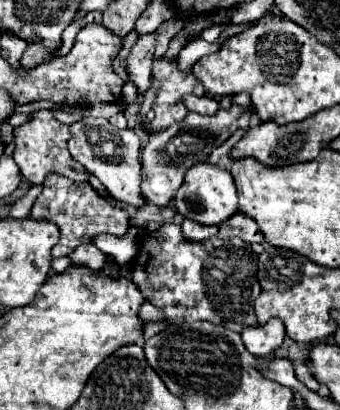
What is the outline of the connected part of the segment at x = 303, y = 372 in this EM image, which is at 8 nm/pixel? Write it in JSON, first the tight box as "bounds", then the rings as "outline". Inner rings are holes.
{"bounds":[293,364,319,390],"outline":[[[295,364],[293,368],[295,368],[295,376],[297,376],[307,388],[311,388],[311,390],[319,390],[319,382],[315,380],[315,376],[313,376],[311,370],[307,368],[307,364]]]}

